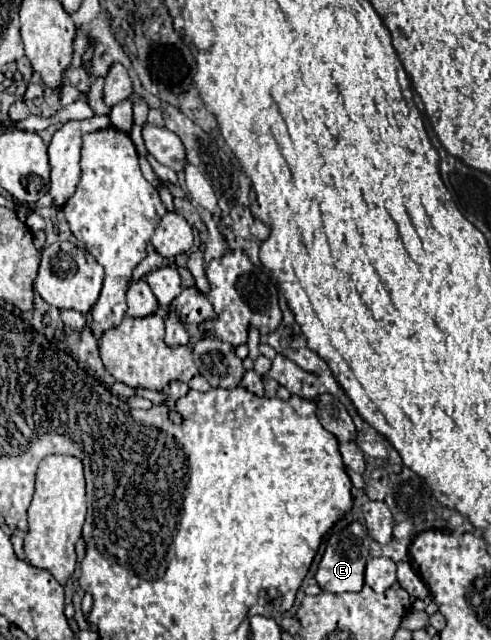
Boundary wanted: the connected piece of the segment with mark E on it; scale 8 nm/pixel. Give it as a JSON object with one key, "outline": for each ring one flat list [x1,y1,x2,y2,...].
{"outline":[[353,521,345,531,337,533,335,537,329,537,327,541,327,549,325,555,319,563,317,569,317,583,323,591,331,591,331,593,343,593,343,591,361,591,363,589,363,573,365,573,365,563,369,559,369,535,367,529,359,523]]}

